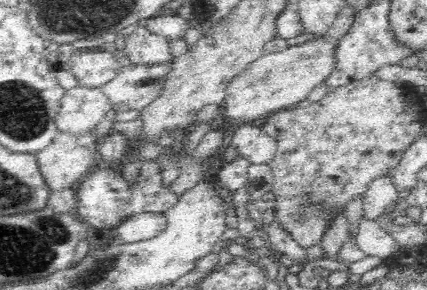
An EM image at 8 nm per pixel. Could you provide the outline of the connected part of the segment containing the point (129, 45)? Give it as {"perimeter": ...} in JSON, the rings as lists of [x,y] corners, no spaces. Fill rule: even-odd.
{"perimeter":[[[140,23],[125,37],[124,53],[132,64],[162,64],[173,56],[170,54],[170,42],[168,38],[152,33],[148,25]]]}

